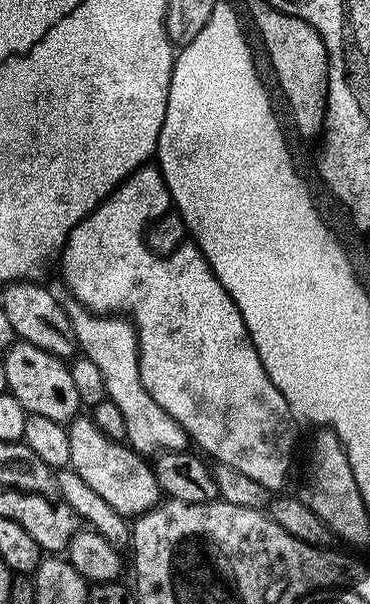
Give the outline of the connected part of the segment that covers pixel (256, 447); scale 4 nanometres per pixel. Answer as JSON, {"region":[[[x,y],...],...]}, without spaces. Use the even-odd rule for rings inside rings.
{"region":[[[142,166],[130,174],[109,195],[105,203],[100,204],[91,215],[81,223],[76,224],[72,232],[69,233],[63,245],[63,251],[60,253],[60,255],[62,254],[61,272],[65,275],[65,284],[73,291],[72,299],[84,304],[89,311],[98,314],[124,314],[128,317],[137,330],[139,378],[143,382],[147,394],[151,394],[151,398],[155,398],[155,402],[159,402],[159,406],[163,406],[163,410],[167,410],[167,414],[171,414],[171,418],[175,418],[175,422],[181,424],[186,437],[192,443],[194,440],[207,455],[214,456],[212,459],[216,463],[226,464],[237,471],[242,471],[249,478],[253,478],[255,482],[261,483],[264,488],[268,490],[281,488],[288,482],[289,467],[293,464],[293,420],[295,421],[295,416],[289,403],[285,401],[285,395],[277,389],[275,382],[271,382],[271,378],[259,358],[257,348],[249,336],[247,326],[232,298],[225,293],[220,282],[213,277],[209,265],[205,263],[205,257],[197,251],[196,247],[185,248],[185,252],[181,252],[181,256],[173,256],[173,260],[165,260],[165,264],[161,264],[161,260],[153,260],[153,256],[149,256],[149,252],[145,252],[145,248],[141,248],[141,224],[145,224],[145,220],[149,220],[149,216],[157,216],[157,211],[170,203],[169,193],[165,189],[165,180],[162,179],[161,173],[156,167]]]}

